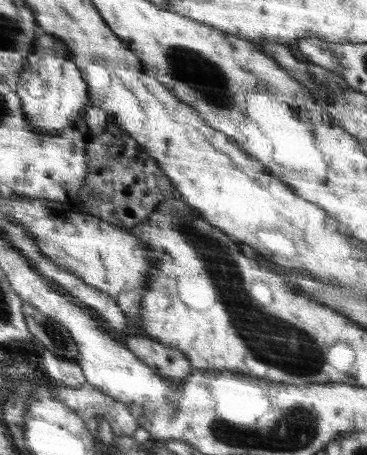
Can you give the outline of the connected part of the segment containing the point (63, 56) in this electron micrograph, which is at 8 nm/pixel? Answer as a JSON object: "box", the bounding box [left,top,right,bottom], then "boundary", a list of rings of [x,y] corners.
{"box":[17,33,91,136],"boundary":[[[47,33],[37,42],[17,90],[25,100],[28,120],[36,126],[36,132],[54,136],[62,130],[77,127],[80,116],[90,106],[91,85],[77,63],[72,48],[62,38]]]}

